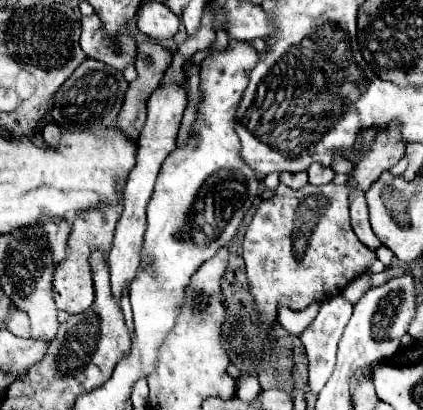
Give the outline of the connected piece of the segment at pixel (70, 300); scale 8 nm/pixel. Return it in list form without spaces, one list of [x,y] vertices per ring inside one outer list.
[[[121,203],[119,207],[99,207],[99,211],[87,211],[87,215],[77,215],[69,235],[67,259],[57,265],[53,277],[53,297],[57,309],[63,309],[67,313],[83,313],[93,305],[95,287],[93,287],[93,271],[91,271],[89,257],[95,251],[103,253],[105,257],[109,255],[113,243],[113,231],[119,221],[119,215],[121,215]]]

